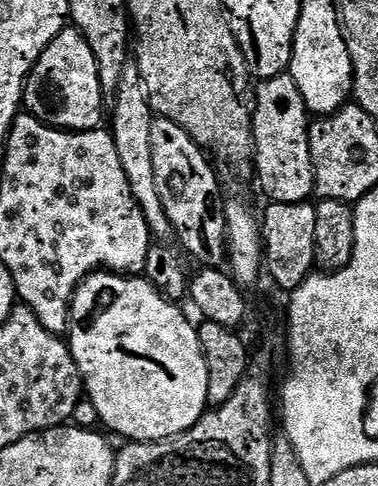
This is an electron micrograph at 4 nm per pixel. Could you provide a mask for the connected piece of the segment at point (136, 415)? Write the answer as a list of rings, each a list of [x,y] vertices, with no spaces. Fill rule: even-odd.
[[[97,272],[89,274],[76,289],[72,298],[72,323],[66,341],[72,347],[72,355],[78,364],[80,374],[84,377],[87,401],[92,401],[96,414],[116,434],[121,434],[128,442],[161,442],[164,438],[173,438],[184,434],[209,409],[208,404],[208,369],[204,359],[204,349],[200,346],[200,336],[195,325],[188,323],[186,315],[180,311],[177,303],[166,300],[143,276],[129,276],[123,272]]]

